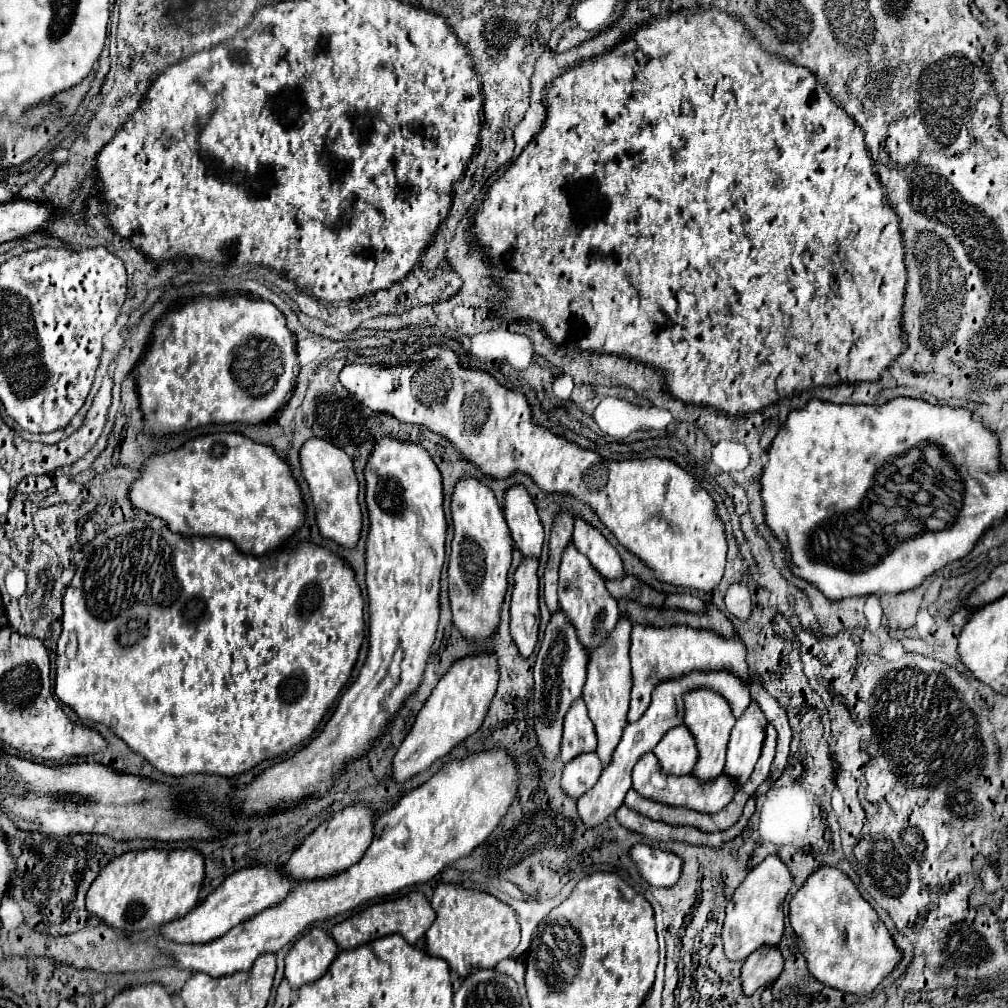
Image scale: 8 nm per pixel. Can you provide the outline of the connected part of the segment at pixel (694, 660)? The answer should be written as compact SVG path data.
M633 625L631 633L631 671L633 671L633 689L631 689L631 709L629 723L637 721L651 703L653 689L667 681L679 679L693 671L731 671L743 683L751 681L749 667L745 661L745 645L739 639L721 639L711 631L697 631L693 627L641 627Z

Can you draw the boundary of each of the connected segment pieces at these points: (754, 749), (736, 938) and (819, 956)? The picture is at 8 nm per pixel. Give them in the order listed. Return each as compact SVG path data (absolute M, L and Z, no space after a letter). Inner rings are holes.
M751 701L751 707L747 707L747 711L741 715L741 719L737 719L731 731L723 773L731 781L735 781L737 789L747 783L761 755L761 747L765 741L765 725L765 715L757 709L757 703Z
M769 855L765 861L761 861L755 869L747 873L747 877L727 903L727 915L723 923L723 949L731 961L743 961L755 949L763 945L775 947L781 941L785 931L783 901L789 893L791 881L793 877L787 865L777 855Z
M821 865L811 871L789 903L789 919L799 937L799 947L809 971L835 989L869 995L901 959L901 951L895 947L875 909L837 867Z

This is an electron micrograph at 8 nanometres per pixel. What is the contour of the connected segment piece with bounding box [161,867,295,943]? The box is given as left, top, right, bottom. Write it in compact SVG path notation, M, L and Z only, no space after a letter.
M249 867L249 869L235 871L215 891L211 891L207 895L207 899L203 903L199 903L195 909L191 909L183 917L163 923L161 935L175 943L207 943L211 939L225 935L237 923L251 919L265 907L279 903L285 897L285 893L289 893L293 889L293 885L295 885L295 881L289 877L283 877L283 873L279 869Z

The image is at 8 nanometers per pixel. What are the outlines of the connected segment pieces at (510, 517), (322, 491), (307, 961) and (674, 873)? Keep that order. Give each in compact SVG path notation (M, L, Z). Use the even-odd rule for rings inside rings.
M515 485L505 495L505 517L515 547L523 557L539 559L543 549L543 525L525 487Z
M313 437L301 449L301 465L303 465L303 477L307 479L309 489L313 493L313 503L317 505L317 523L321 535L345 549L353 549L361 537L363 527L363 515L359 505L359 481L355 475L353 459L333 443Z
M315 927L305 933L285 957L285 977L291 989L299 989L307 983L313 983L325 975L329 965L337 955L337 945L333 937Z
M635 845L629 853L637 871L647 883L655 887L671 887L677 883L681 875L681 859L677 859L673 853L649 845Z

